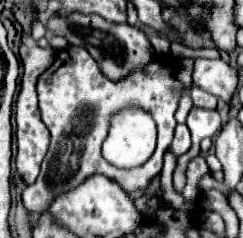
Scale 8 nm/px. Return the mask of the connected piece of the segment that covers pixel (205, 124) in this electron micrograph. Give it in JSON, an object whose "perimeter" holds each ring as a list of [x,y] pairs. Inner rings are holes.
{"perimeter":[[[192,108],[188,118],[186,118],[186,126],[192,132],[192,148],[190,154],[196,156],[200,154],[200,140],[202,138],[212,138],[218,134],[218,130],[222,128],[222,120],[218,116],[216,110],[202,110],[202,108]]]}

